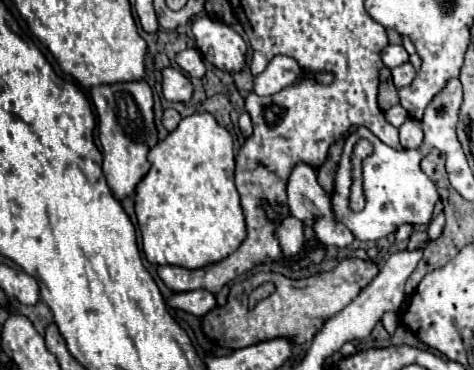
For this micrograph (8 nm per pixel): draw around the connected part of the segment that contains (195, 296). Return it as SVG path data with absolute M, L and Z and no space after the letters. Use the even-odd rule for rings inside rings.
M196 289L196 291L186 291L186 293L174 293L170 299L170 307L188 311L196 317L204 317L210 309L216 307L216 297L210 291Z

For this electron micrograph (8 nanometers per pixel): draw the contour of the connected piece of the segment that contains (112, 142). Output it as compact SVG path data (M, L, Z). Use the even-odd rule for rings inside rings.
M146 81L100 85L90 89L92 103L98 115L100 143L104 147L104 175L110 185L112 195L122 201L132 197L136 183L148 173L148 151L158 143L158 131L154 125L154 99L152 89Z

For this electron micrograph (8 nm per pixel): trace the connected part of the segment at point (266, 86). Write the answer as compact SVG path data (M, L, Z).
M276 55L268 67L254 77L254 93L256 95L274 95L280 89L292 85L300 75L300 67L292 57Z

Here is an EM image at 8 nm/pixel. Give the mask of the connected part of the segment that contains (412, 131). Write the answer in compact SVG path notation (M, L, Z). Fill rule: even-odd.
M406 119L400 125L400 145L402 147L416 149L416 147L420 147L422 139L424 139L424 131L422 131L422 125L418 119Z

